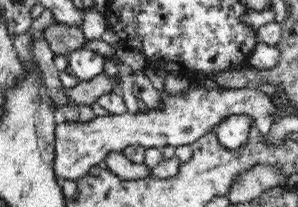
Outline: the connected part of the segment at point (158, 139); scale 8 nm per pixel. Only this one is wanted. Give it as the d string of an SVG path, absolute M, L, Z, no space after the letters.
M150 65L136 71L131 71L133 77L144 74L150 83L161 92L163 109L152 110L142 113L129 114L128 111L120 115L106 115L94 117L87 123L74 123L59 120L54 130L54 179L58 184L65 180L76 182L79 178L88 175L92 166L100 164L109 156L111 151L122 152L126 147L138 145L147 148L162 148L165 146L184 146L192 144L200 136L212 132L216 124L221 123L226 117L232 115L249 115L254 126L262 136L273 125L276 118L276 102L270 96L248 85L240 89L210 90L197 86L195 83L185 94L169 96L164 92L166 83L154 72Z

